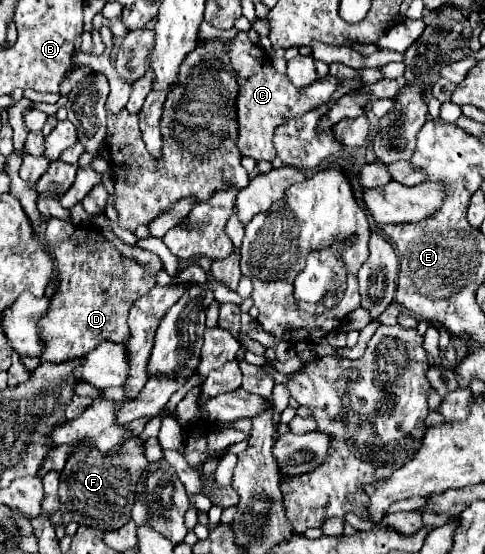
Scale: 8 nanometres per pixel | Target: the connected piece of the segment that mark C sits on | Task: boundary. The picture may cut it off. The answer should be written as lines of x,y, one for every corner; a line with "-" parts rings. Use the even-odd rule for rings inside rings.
238,33
232,41
226,41
226,51
230,55
230,65
238,77
238,97
236,97
236,115
238,115
238,137
236,145
242,155
248,155
256,161
266,159
272,161
276,157
276,149
272,145
274,129
292,117
300,117
302,113
322,105
334,89
338,87
338,79
326,75
318,79
314,85
306,89
294,89
288,77
278,73
272,63
266,59
268,53
254,45
246,33

